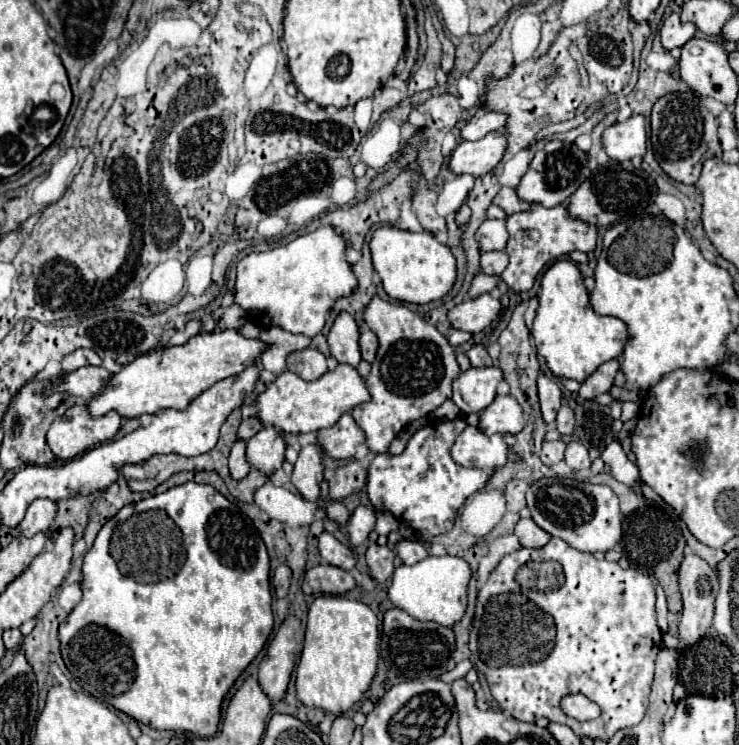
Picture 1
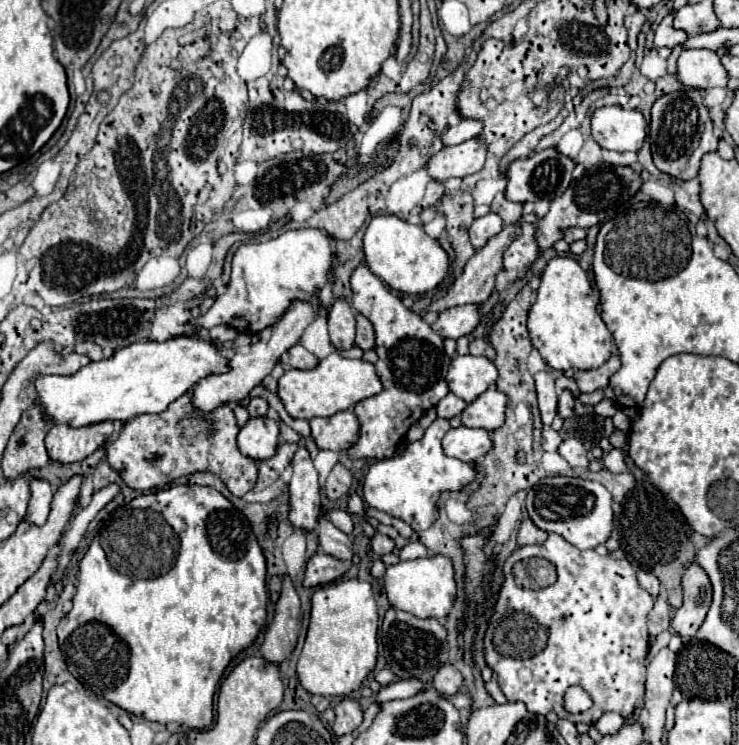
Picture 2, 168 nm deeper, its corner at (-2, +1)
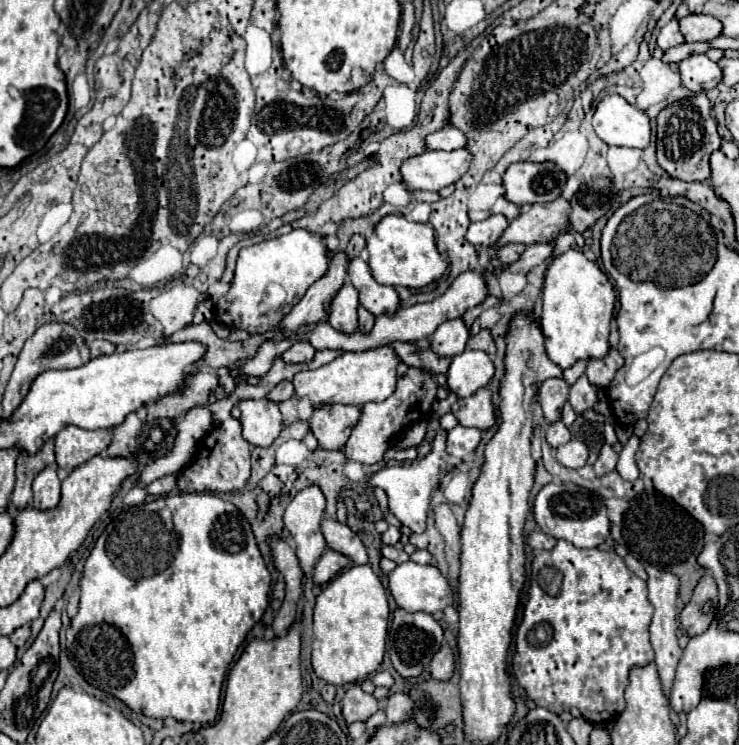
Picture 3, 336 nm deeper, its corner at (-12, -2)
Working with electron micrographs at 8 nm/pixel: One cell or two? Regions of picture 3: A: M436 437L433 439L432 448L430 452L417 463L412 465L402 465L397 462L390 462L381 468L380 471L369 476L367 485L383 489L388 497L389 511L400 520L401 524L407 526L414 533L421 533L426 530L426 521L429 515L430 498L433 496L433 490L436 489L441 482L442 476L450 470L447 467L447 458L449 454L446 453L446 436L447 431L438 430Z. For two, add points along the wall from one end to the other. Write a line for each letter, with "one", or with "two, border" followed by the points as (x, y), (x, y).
A: one

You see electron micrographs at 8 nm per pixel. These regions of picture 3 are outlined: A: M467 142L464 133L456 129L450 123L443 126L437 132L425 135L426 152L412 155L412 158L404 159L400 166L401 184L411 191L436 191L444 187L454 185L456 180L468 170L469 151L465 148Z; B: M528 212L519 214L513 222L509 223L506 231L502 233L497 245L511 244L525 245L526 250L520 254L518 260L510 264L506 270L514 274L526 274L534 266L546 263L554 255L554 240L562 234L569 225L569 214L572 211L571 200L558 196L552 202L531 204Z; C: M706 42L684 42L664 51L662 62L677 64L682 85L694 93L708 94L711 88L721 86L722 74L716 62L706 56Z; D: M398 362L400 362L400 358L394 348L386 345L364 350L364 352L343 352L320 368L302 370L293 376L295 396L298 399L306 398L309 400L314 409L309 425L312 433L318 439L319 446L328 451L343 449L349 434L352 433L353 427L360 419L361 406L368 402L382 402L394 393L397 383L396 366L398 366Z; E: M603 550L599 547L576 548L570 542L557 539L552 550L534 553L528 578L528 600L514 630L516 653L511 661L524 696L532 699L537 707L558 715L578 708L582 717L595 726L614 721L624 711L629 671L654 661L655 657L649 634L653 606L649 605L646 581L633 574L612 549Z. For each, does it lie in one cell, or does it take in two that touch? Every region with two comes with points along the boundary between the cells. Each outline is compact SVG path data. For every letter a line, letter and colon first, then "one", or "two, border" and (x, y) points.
A: two, border (464, 148), (460, 147), (451, 150), (426, 149)
B: two, border (553, 242), (531, 243), (526, 246)
C: two, border (705, 53), (691, 53), (677, 64)
D: two, border (360, 407), (350, 403), (328, 402), (322, 403), (314, 409)
E: one

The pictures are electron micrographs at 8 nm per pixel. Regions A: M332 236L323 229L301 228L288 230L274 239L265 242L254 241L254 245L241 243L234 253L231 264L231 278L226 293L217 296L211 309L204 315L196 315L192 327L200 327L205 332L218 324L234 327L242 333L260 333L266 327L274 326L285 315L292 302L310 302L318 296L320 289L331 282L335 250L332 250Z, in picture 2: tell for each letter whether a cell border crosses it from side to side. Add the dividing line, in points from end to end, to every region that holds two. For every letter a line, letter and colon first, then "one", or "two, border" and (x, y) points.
A: one

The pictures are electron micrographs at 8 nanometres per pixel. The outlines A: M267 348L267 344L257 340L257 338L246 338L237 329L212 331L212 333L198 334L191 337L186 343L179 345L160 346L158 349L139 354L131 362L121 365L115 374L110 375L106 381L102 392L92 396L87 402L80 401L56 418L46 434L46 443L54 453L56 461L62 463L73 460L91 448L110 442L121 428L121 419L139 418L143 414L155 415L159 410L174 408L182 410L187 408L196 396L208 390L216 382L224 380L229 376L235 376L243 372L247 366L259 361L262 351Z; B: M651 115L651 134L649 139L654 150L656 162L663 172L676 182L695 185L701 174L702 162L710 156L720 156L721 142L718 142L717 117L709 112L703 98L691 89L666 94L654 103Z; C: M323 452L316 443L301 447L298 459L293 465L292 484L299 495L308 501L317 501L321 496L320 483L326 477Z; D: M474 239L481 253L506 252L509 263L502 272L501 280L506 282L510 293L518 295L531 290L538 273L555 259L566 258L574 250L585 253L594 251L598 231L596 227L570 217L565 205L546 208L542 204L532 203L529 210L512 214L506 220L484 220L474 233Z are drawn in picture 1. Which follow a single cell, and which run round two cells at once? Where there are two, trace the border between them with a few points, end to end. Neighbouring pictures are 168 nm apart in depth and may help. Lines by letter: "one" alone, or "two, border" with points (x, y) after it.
A: two, border (86, 402), (87, 411), (93, 417), (99, 417), (112, 410), (122, 417)
B: one
C: one
D: two, border (506, 220), (505, 228), (508, 237), (505, 250)

